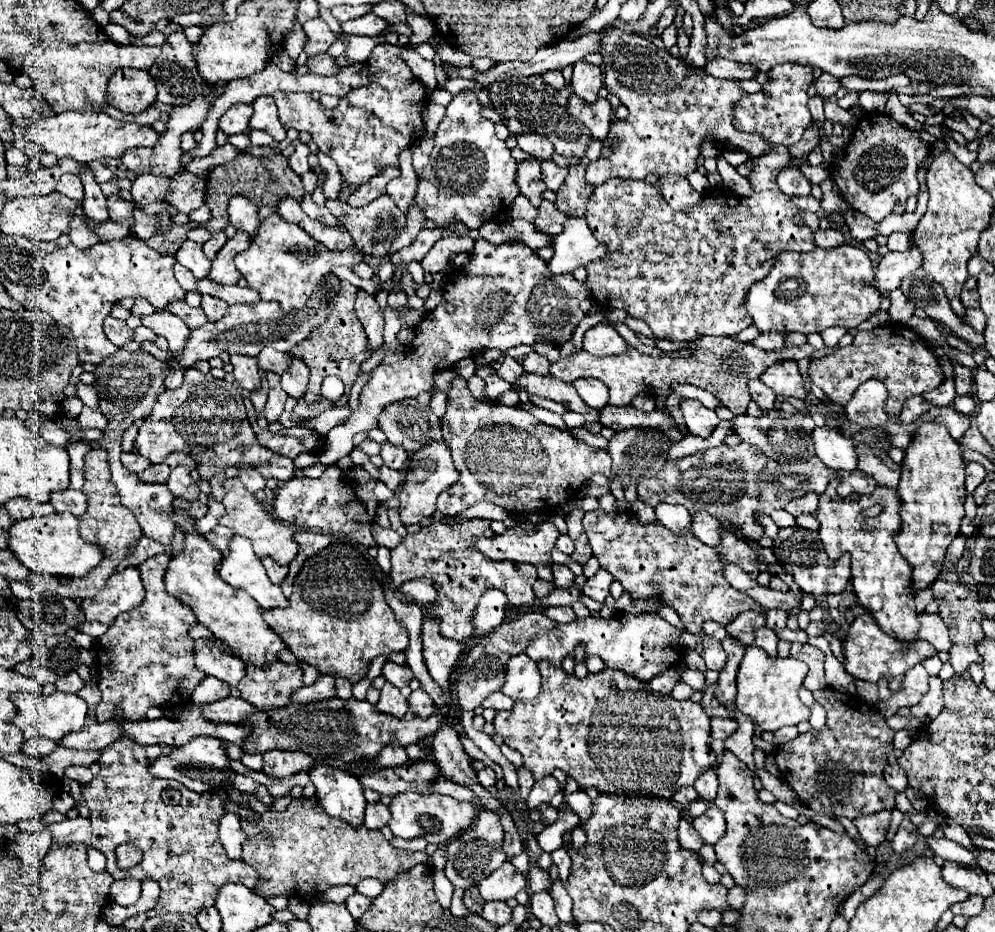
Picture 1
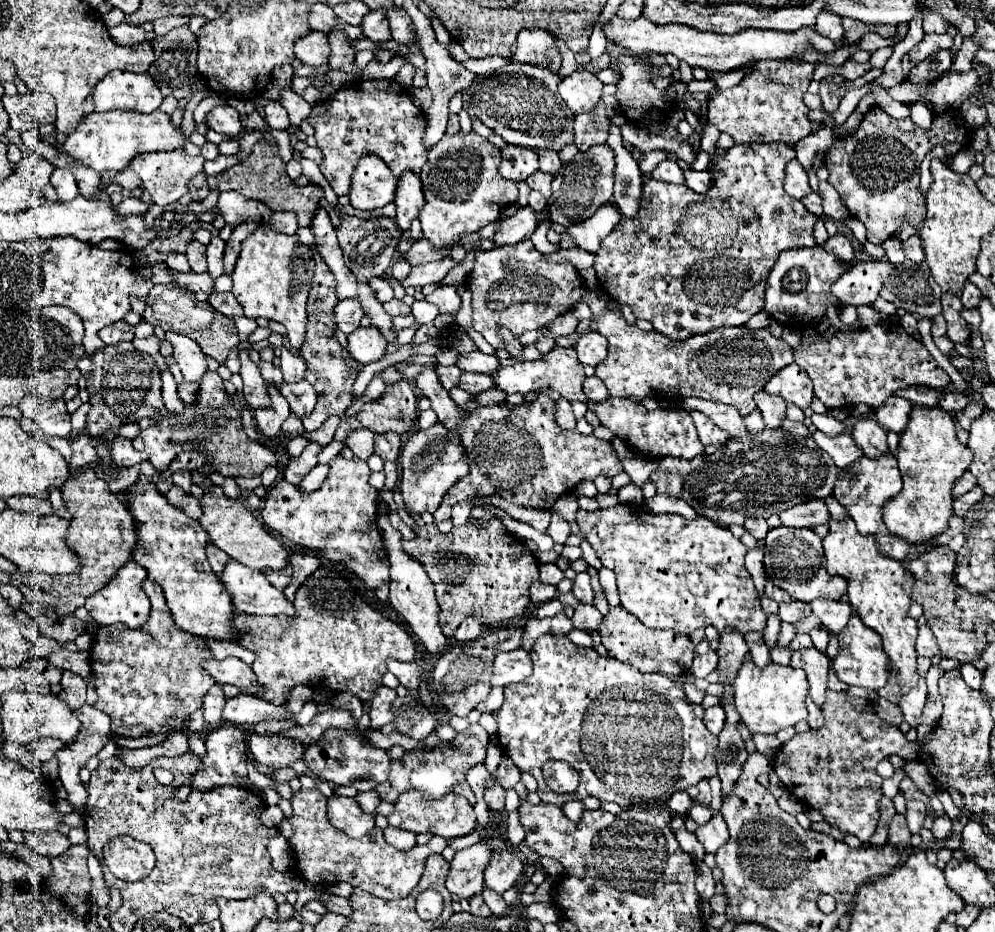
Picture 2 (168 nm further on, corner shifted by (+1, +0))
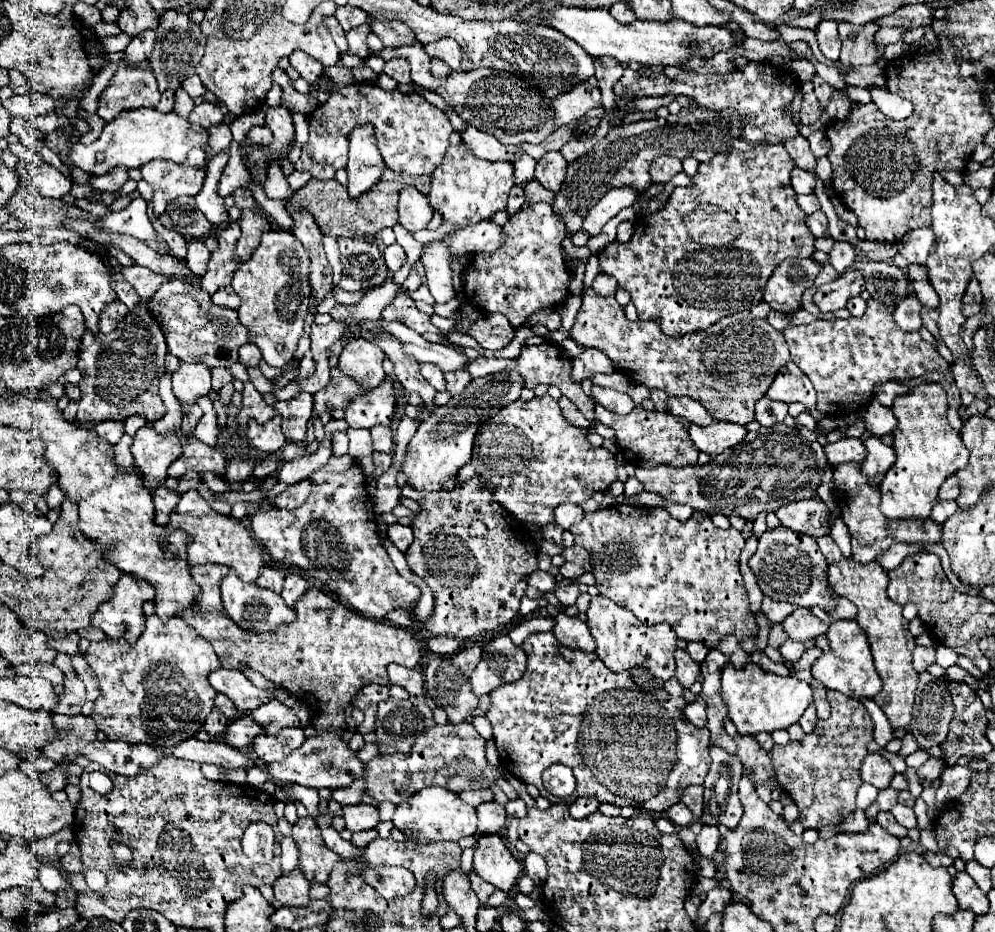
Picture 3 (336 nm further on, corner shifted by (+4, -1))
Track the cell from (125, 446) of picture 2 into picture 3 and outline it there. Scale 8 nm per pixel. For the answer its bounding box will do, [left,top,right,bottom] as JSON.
[114,434,134,468]

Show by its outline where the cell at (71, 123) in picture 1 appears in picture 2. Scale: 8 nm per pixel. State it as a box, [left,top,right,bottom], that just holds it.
[57,109,183,171]

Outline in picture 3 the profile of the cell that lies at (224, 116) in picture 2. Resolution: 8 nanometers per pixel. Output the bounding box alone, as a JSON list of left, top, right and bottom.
[188,100,224,128]

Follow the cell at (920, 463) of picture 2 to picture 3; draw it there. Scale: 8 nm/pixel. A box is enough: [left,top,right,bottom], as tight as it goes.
[880,384,968,518]

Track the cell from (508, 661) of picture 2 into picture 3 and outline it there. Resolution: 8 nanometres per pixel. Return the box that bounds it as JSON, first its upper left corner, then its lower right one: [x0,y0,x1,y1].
[470,636,526,696]

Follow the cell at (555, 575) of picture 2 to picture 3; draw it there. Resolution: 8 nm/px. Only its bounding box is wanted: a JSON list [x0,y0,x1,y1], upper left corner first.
[528,570,556,594]

